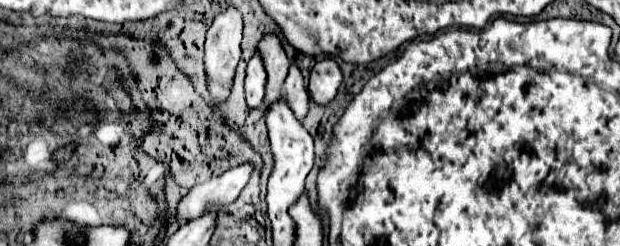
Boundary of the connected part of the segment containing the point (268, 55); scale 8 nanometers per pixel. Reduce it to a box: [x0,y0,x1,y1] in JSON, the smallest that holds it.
[258,35,290,115]

